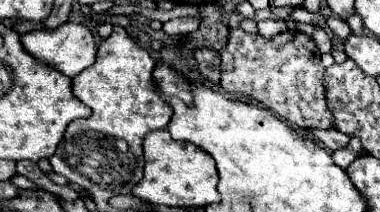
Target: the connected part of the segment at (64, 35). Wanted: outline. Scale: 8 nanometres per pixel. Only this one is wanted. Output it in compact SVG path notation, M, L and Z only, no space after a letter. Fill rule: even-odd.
M64 23L62 27L52 29L52 31L46 29L46 31L30 31L30 33L24 33L22 35L22 45L36 59L54 65L58 71L62 71L64 75L68 75L72 79L74 79L74 75L82 73L84 69L88 69L94 63L96 51L98 51L98 45L94 41L92 31L88 27L84 27L84 25L78 25L78 23Z

